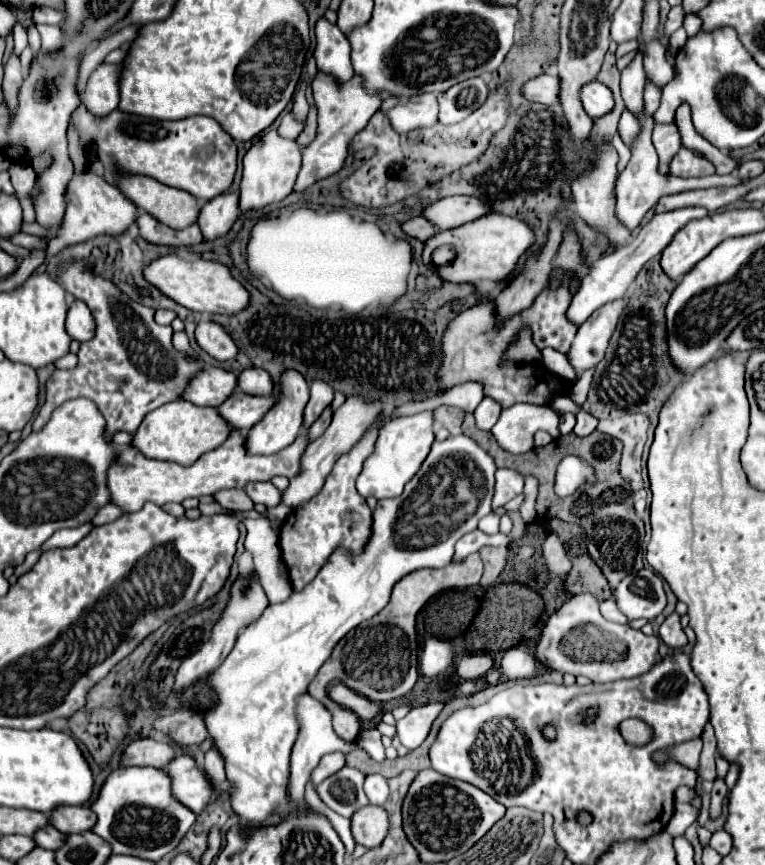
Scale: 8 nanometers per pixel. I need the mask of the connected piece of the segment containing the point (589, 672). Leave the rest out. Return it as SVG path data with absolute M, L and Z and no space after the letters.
M588 594L570 596L544 624L534 656L550 670L588 676L592 682L614 682L636 678L652 668L658 654L658 638L646 636L640 630L606 620L598 610L598 600Z

